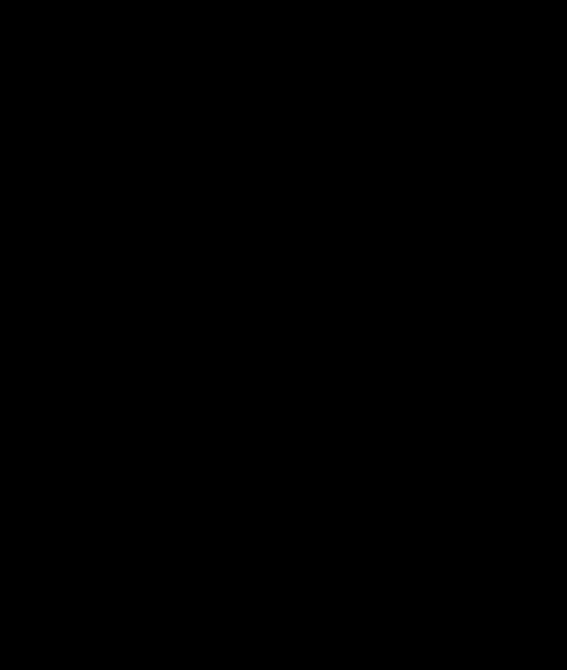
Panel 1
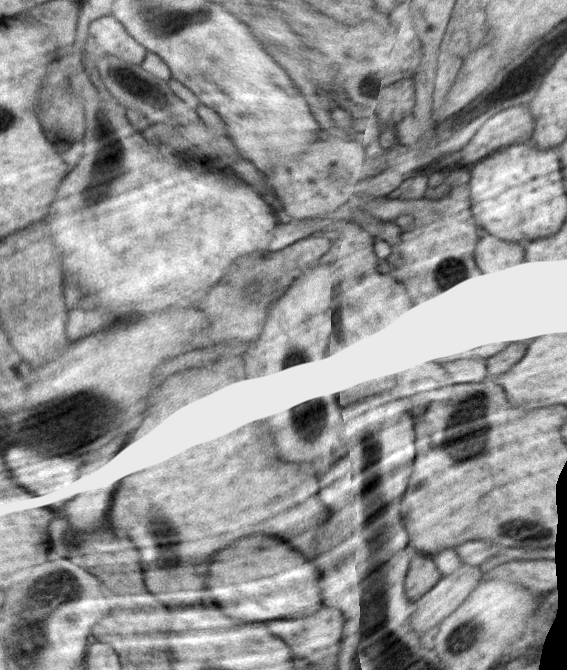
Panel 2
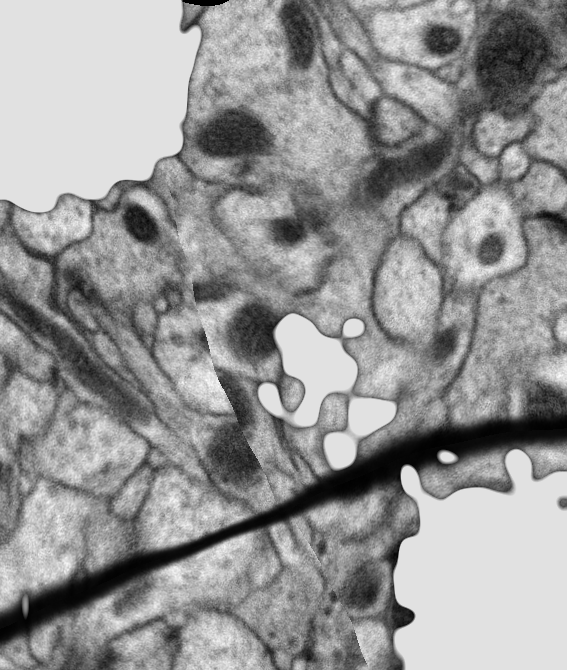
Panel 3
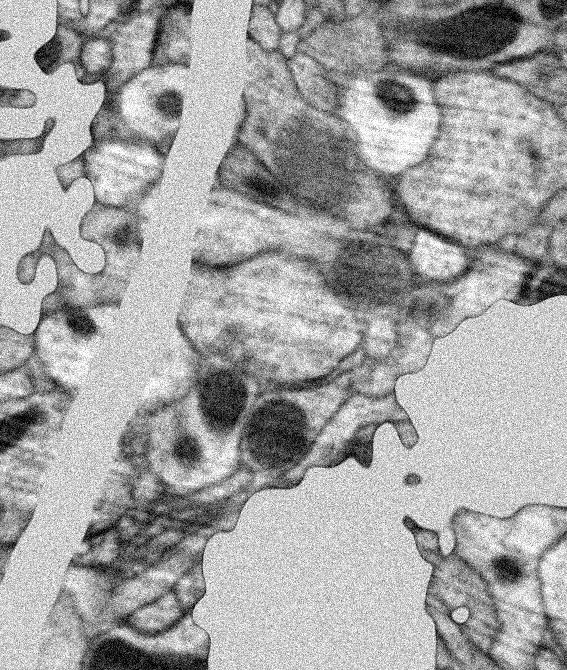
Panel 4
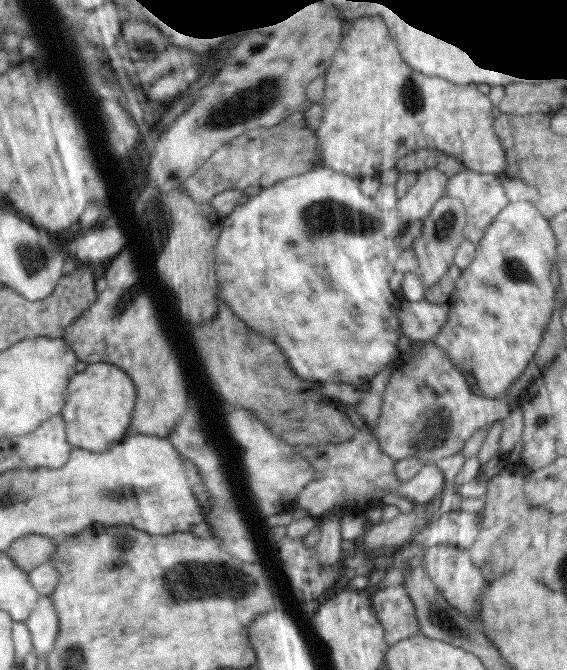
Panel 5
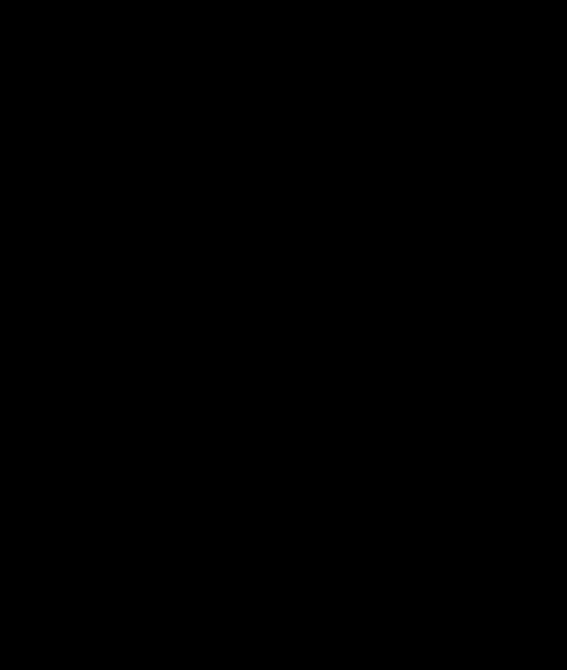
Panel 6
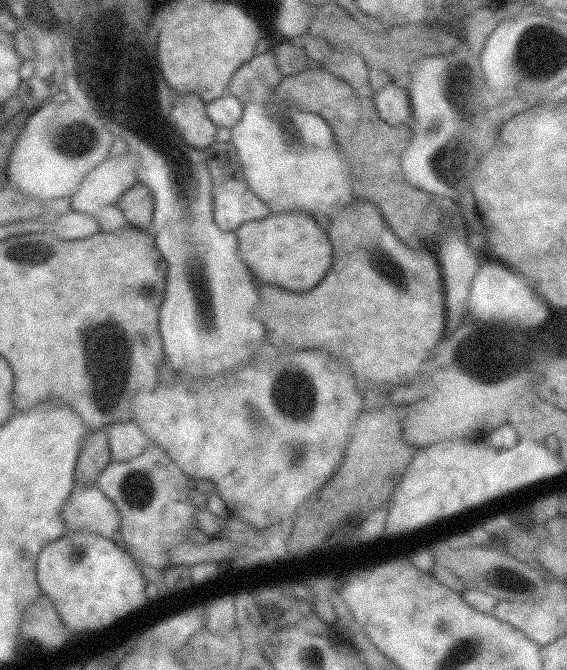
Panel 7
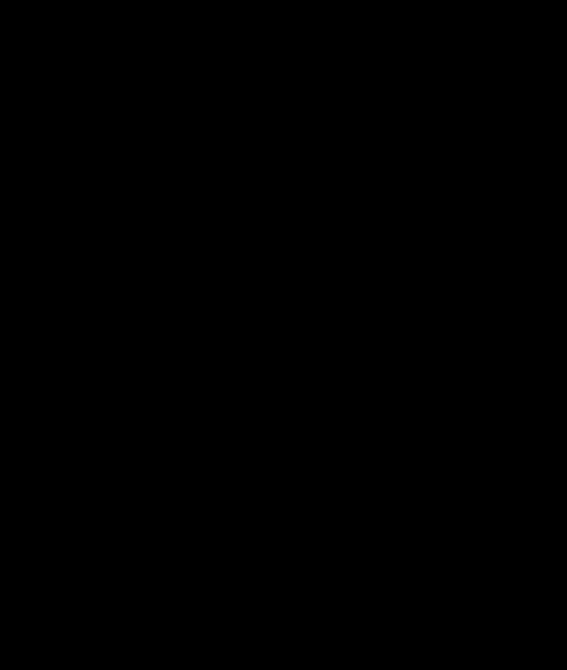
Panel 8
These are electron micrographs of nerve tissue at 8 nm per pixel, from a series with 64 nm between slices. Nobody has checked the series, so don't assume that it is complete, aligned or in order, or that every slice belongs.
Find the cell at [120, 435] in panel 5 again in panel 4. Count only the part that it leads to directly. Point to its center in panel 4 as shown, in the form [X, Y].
[376, 275]

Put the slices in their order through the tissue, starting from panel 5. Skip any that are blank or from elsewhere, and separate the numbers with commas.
5, 7, 2, 3, 4

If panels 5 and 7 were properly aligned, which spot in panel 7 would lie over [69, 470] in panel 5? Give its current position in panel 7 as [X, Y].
[214, 231]

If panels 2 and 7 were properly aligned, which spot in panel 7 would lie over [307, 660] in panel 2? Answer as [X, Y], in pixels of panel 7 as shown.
[234, 180]

